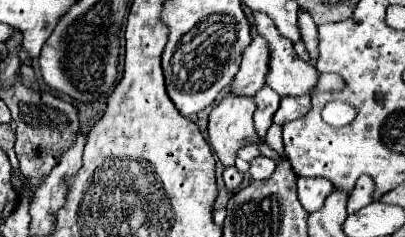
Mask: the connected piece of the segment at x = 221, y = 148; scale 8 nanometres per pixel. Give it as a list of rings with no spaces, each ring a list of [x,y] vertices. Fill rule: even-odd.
[[[226,94],[222,98],[222,102],[210,112],[210,116],[208,116],[210,144],[216,150],[216,156],[220,158],[220,162],[224,166],[234,166],[236,152],[242,146],[260,142],[260,138],[256,136],[256,130],[254,130],[254,120],[252,120],[254,110],[256,110],[256,104],[254,104],[254,98],[252,96],[228,96]]]

